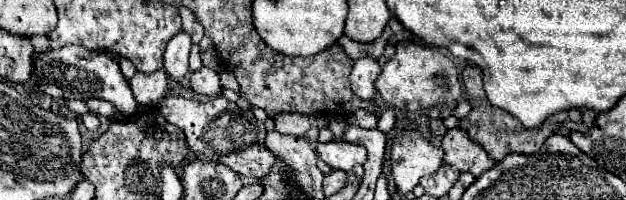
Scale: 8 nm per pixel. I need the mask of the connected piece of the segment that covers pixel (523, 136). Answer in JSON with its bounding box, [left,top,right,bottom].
[460,66,558,162]

